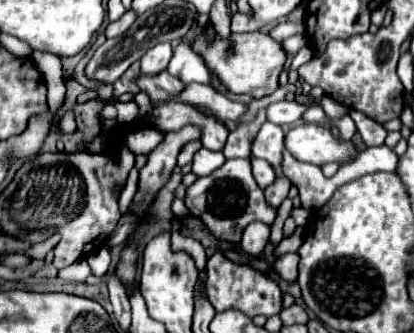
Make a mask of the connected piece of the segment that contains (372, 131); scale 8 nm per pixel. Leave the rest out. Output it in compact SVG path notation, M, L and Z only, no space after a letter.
M350 111L350 117L354 119L356 123L356 129L364 141L366 147L372 147L372 145L384 145L384 139L386 139L386 129L380 125L380 123L374 123L374 119L362 115L360 111Z

